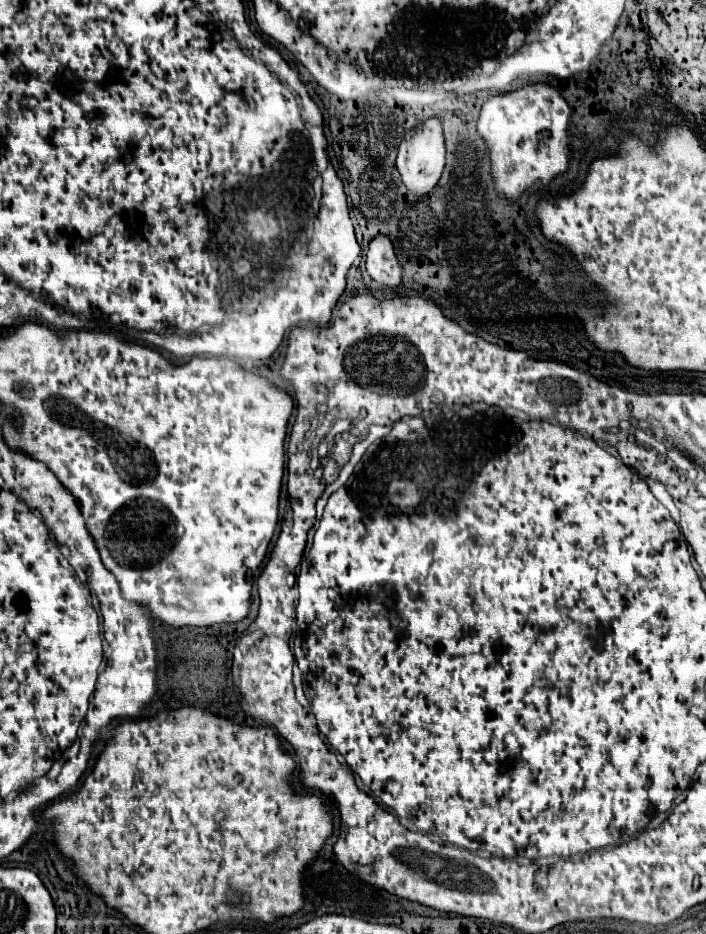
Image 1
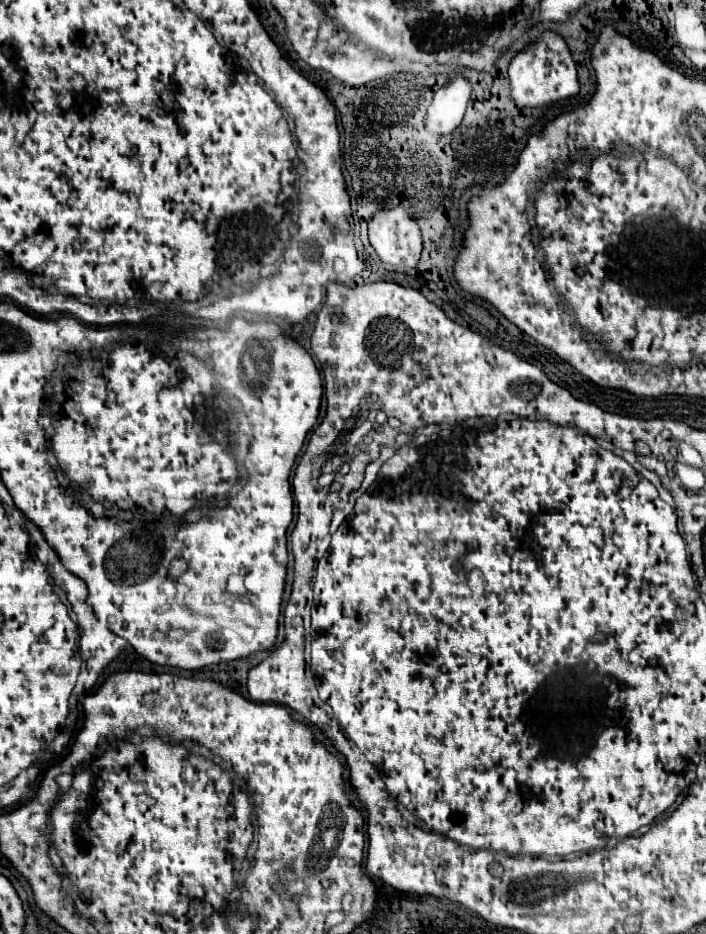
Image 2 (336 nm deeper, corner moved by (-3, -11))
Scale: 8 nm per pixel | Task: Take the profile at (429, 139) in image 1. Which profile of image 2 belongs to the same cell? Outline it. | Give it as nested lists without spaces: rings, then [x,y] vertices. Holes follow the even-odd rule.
[[[456,77],[446,87],[438,89],[432,97],[432,103],[426,109],[426,131],[434,135],[450,135],[460,125],[468,99],[470,85],[462,77]]]

